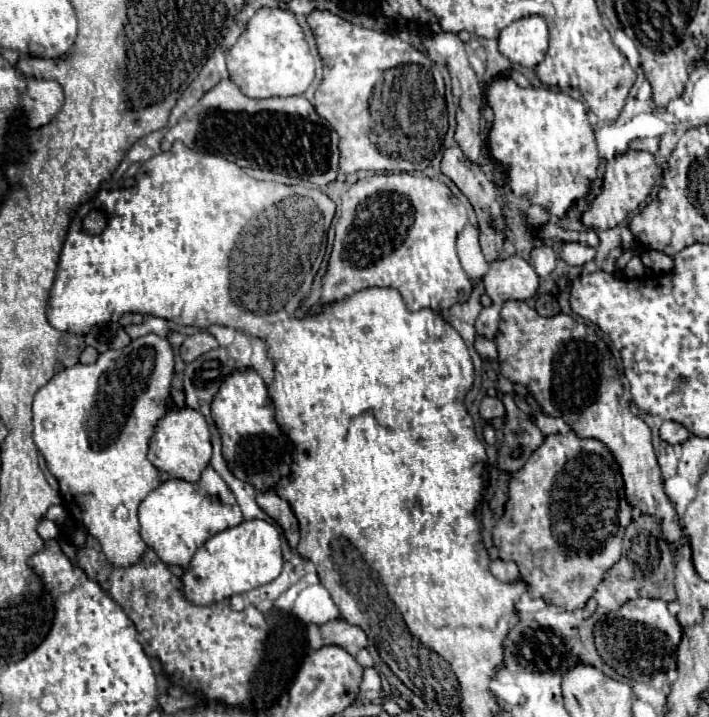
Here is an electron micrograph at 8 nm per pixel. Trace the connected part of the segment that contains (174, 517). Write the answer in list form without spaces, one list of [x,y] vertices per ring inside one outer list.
[[[209,465],[201,479],[195,483],[183,479],[169,479],[151,491],[145,501],[139,505],[139,525],[141,539],[151,547],[165,565],[175,565],[181,569],[191,567],[195,551],[213,535],[221,533],[227,527],[239,525],[243,513],[233,497],[233,491],[225,485],[219,473]]]

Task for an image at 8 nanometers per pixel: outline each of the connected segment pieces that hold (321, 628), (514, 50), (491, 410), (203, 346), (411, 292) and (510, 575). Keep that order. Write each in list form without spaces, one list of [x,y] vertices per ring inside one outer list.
[[[343,619],[325,623],[325,625],[309,625],[307,641],[311,649],[319,649],[325,645],[339,645],[353,657],[363,647],[367,647],[367,635],[357,625],[349,625]]]
[[[531,15],[513,21],[499,35],[499,51],[513,63],[537,67],[547,51],[549,29],[541,15]]]
[[[485,397],[481,401],[481,407],[479,407],[479,413],[485,421],[491,421],[495,417],[505,417],[505,407],[501,403],[501,399],[493,399],[493,397]]]
[[[195,333],[195,335],[191,335],[191,337],[187,337],[183,341],[179,353],[181,353],[181,359],[185,363],[193,363],[199,355],[203,355],[209,349],[215,349],[215,347],[219,347],[219,343],[217,343],[217,339],[213,335],[209,335],[209,333]]]
[[[409,173],[373,175],[357,181],[343,195],[341,219],[335,227],[335,243],[329,259],[329,269],[323,277],[323,295],[321,301],[311,307],[311,311],[317,313],[321,303],[343,299],[371,285],[395,287],[403,295],[407,309],[431,307],[435,311],[443,311],[457,301],[467,301],[473,285],[463,271],[455,249],[455,239],[465,223],[465,207],[441,181],[433,181],[429,177],[413,177]]]
[[[501,559],[493,561],[493,563],[489,565],[489,569],[491,569],[491,573],[493,573],[499,581],[503,581],[503,583],[517,583],[519,577],[521,577],[515,563],[507,563],[507,561],[501,561]]]

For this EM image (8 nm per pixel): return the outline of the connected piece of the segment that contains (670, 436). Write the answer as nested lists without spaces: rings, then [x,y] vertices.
[[[665,421],[661,425],[661,439],[667,441],[669,445],[681,445],[689,439],[689,431],[681,425],[681,423],[675,423],[675,421]]]

